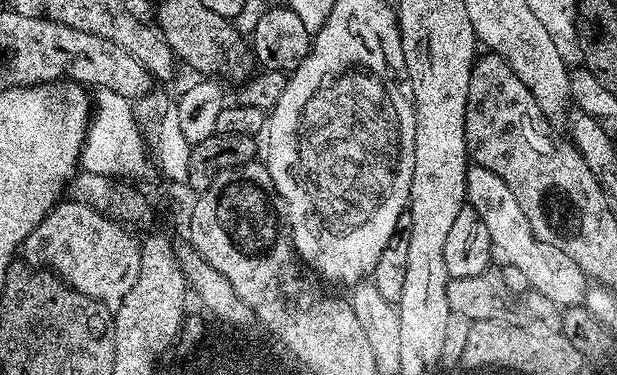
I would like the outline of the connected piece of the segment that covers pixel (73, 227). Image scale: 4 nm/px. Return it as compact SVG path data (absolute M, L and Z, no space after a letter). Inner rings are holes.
M67 200L54 206L46 217L31 231L23 241L22 256L33 268L44 268L55 271L56 274L71 289L88 295L90 298L103 303L118 303L130 291L140 271L141 244L134 239L119 222L109 216L92 209L84 203Z

